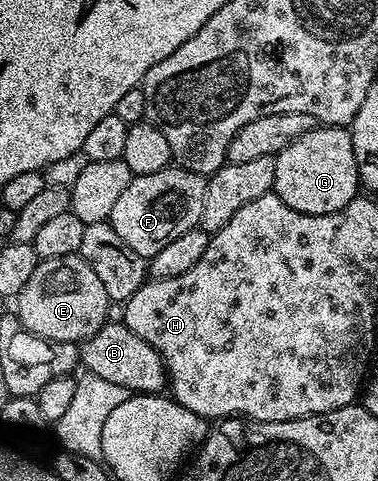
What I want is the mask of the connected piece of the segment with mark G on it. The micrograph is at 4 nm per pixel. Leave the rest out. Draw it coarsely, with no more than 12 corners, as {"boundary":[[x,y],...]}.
{"boundary":[[316,125],[274,156],[273,194],[327,215],[360,191],[346,127]]}

